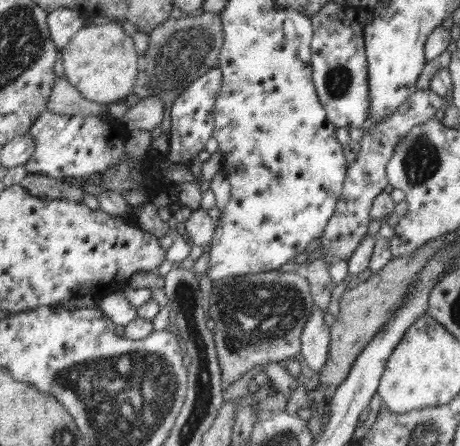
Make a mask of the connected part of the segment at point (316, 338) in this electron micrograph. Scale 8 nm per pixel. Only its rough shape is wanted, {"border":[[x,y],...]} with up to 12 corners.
{"border":[[314,306],[300,337],[300,354],[317,373],[326,364],[330,327]]}

